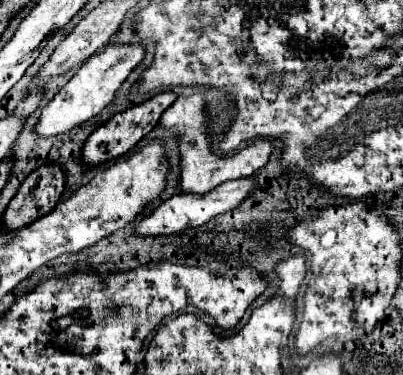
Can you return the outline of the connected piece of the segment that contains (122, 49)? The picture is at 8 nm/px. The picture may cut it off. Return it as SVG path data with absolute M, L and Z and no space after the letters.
M108 44L102 52L96 52L72 76L72 80L54 96L54 100L42 110L42 116L36 126L36 134L58 136L100 114L100 110L112 102L114 94L126 82L130 72L144 60L144 56L146 56L146 50L140 44Z

